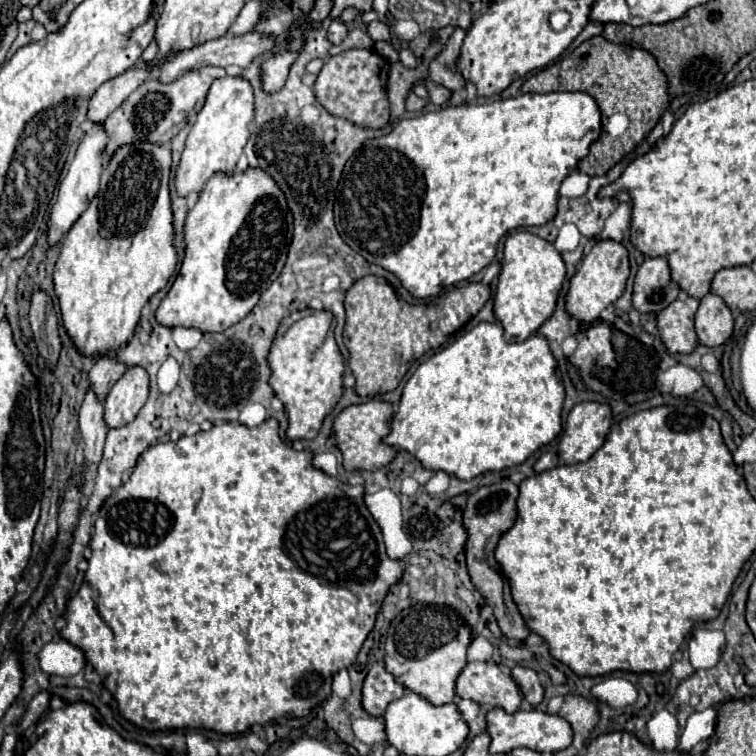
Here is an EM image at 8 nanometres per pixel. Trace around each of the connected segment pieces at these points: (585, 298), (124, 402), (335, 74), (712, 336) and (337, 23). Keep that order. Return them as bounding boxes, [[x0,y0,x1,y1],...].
[[566,241,630,325],[104,365,148,427],[314,49,390,129],[696,293,734,347],[328,19,348,45]]

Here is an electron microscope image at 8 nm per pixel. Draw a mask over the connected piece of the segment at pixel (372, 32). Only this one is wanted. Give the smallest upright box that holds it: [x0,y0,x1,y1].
[368,19,390,41]

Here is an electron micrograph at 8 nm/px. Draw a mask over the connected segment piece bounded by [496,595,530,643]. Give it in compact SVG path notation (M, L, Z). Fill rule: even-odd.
M508 595L508 615L510 615L510 619L500 619L500 615L496 613L496 621L498 621L498 627L500 627L500 631L504 633L504 637L506 639L510 639L510 641L524 641L526 639L526 635L530 633L528 631L528 627L526 627L526 623L524 623L524 619L522 619L522 615L520 615L520 611L518 611L518 607L510 601L510 595Z

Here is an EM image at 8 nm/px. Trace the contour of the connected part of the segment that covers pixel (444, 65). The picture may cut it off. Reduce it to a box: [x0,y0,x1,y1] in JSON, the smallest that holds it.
[434,29,466,89]

